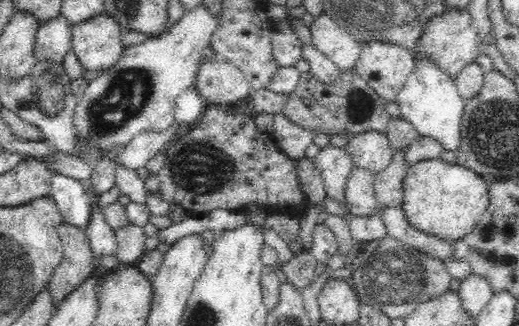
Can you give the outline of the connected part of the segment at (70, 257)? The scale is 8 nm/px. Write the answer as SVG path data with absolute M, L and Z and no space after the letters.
M62 222L58 232L63 244L63 260L48 285L54 306L64 301L66 296L96 272L94 255L84 229Z

